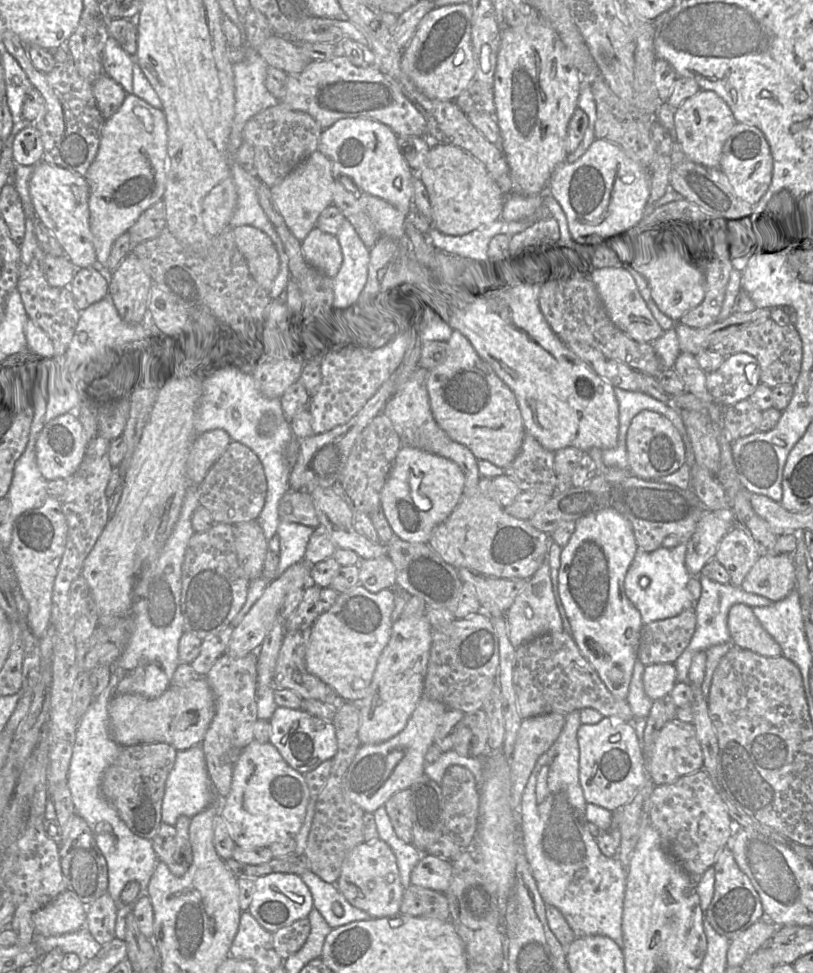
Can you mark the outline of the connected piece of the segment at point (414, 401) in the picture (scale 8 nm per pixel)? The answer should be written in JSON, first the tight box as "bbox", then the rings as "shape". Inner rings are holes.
{"bbox":[382,367,481,488],"shape":[[[421,367],[415,368],[407,381],[388,399],[382,413],[390,420],[402,445],[418,448],[455,462],[464,475],[464,487],[476,488],[481,478],[478,460],[467,447],[452,441],[433,419],[425,386],[426,371]]]}

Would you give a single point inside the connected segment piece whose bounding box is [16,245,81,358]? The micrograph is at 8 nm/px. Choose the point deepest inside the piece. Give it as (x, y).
(51, 309)

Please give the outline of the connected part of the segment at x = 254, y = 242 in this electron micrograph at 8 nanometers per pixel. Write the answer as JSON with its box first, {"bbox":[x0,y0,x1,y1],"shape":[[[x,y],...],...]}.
{"bbox":[233,225,280,290],"shape":[[[250,225],[234,227],[233,236],[252,277],[264,290],[270,289],[280,269],[280,256],[270,237]]]}

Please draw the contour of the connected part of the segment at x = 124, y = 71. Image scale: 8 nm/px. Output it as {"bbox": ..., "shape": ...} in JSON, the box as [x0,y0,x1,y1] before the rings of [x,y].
{"bbox":[103,37,134,94],"shape":[[[109,37],[103,50],[103,72],[119,83],[127,94],[132,94],[134,57]]]}

